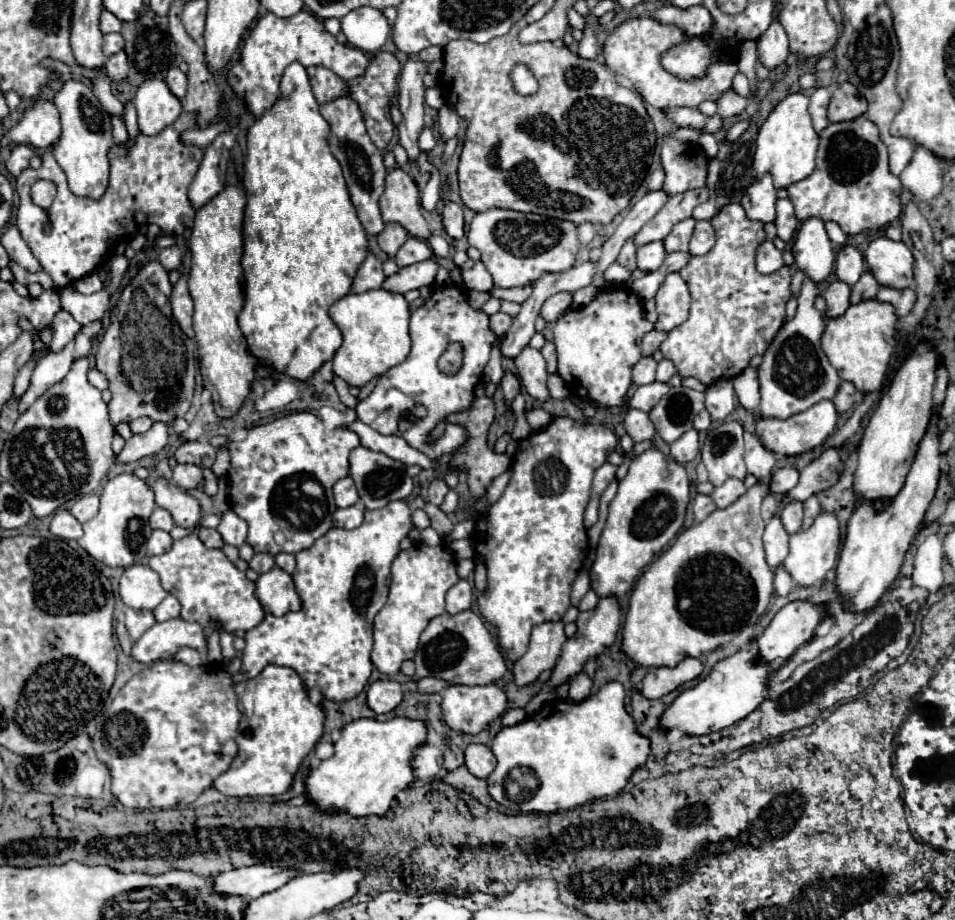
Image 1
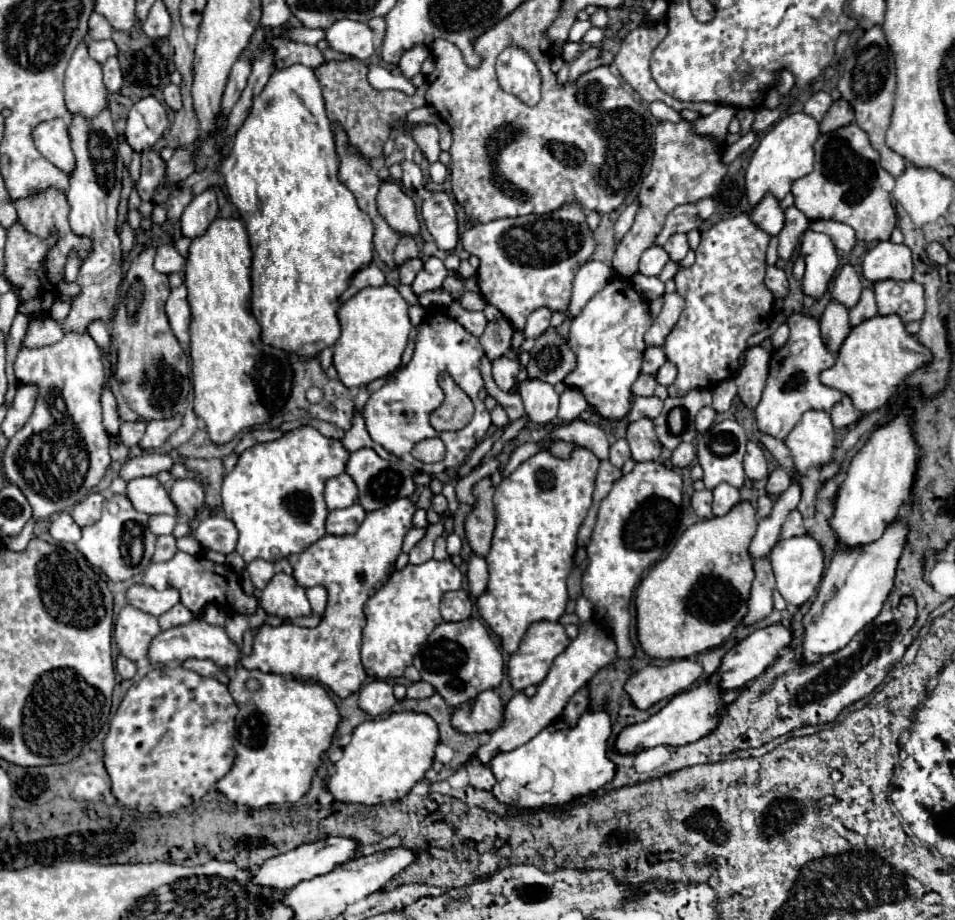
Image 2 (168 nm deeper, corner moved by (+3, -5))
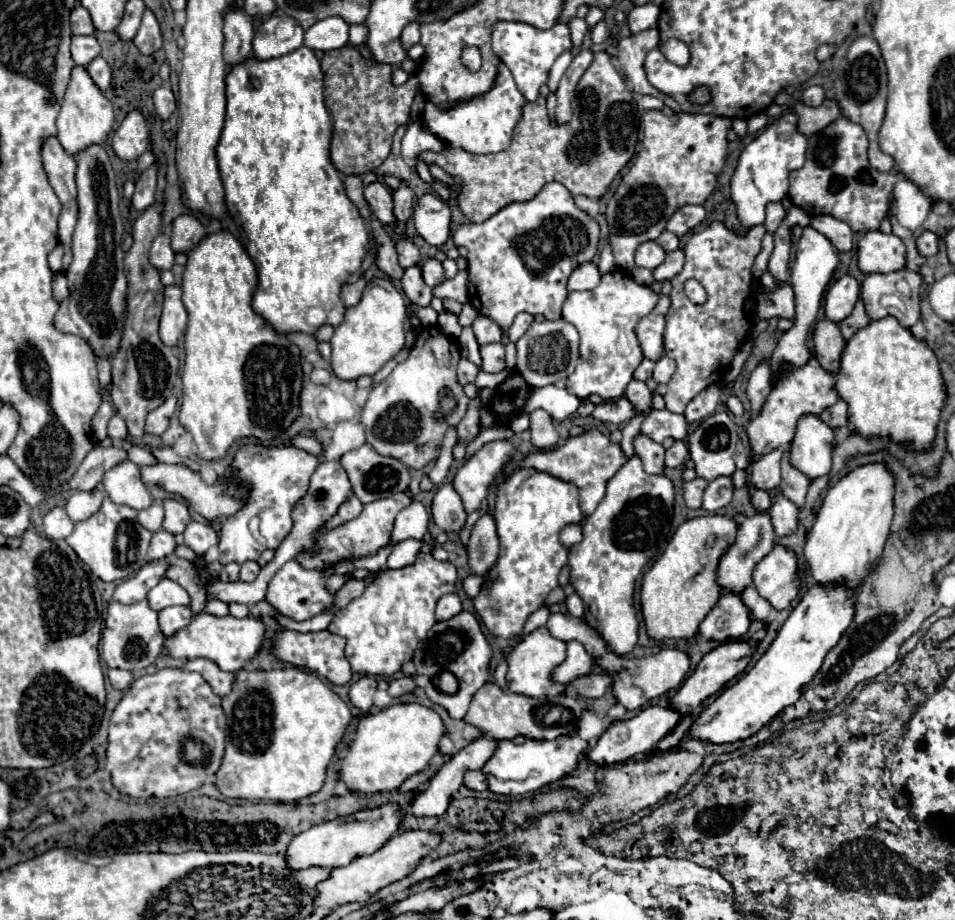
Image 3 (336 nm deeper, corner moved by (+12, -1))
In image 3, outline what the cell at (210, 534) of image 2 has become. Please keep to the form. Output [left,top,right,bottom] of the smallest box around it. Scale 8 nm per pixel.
[184,522,218,554]

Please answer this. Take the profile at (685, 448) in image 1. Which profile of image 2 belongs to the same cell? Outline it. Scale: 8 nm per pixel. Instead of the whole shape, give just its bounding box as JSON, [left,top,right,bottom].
[671,444,695,468]

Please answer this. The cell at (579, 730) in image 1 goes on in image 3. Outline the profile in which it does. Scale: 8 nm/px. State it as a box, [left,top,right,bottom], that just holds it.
[482,736,588,794]

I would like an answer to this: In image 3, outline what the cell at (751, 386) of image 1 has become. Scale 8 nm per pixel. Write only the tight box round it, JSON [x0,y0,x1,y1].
[768,494,798,538]

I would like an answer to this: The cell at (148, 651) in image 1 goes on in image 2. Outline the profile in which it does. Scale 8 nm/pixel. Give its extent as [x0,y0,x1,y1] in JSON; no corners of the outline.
[149,616,243,668]

